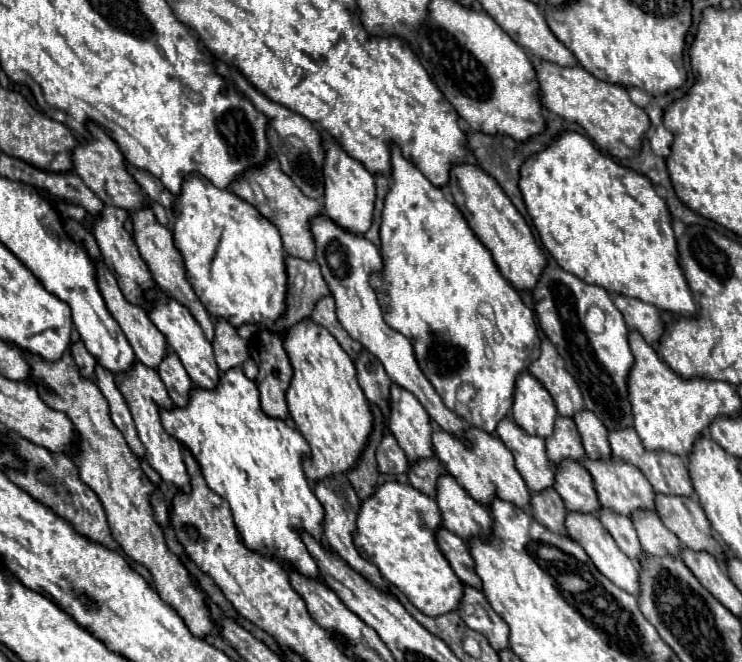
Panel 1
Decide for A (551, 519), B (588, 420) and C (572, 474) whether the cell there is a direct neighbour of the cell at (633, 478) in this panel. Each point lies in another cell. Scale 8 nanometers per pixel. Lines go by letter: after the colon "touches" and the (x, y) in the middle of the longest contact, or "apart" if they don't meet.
A: apart
B: touches (598, 459)
C: touches (593, 483)

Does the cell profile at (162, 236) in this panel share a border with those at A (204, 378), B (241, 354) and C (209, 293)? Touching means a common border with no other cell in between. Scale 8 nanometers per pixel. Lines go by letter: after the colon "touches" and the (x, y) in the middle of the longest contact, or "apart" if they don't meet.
A: touches (190, 313)
B: touches (214, 331)
C: touches (190, 280)

